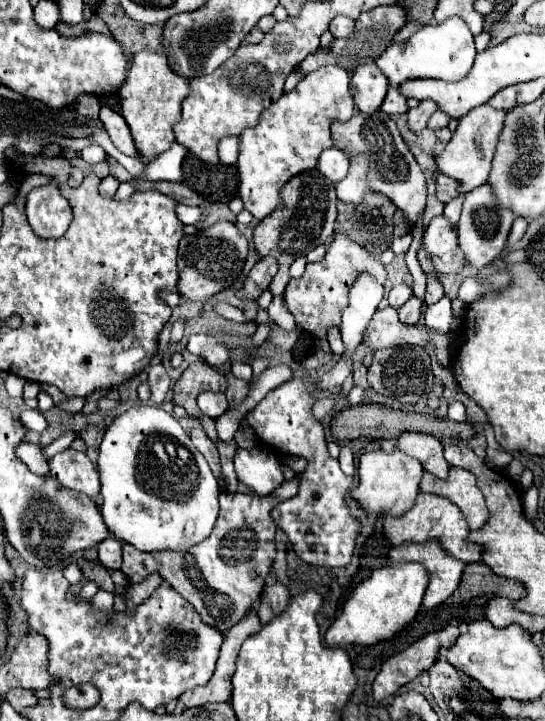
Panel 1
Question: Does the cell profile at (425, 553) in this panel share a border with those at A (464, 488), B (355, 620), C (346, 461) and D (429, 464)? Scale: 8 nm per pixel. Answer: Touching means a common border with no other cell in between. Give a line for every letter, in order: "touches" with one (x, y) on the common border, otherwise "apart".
A: apart
B: touches (424, 569)
C: apart
D: apart

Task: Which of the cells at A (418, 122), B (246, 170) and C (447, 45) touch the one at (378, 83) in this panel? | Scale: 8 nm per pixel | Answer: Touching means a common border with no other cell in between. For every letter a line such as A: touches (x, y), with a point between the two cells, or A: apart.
A: apart
B: touches (351, 93)
C: touches (382, 72)

